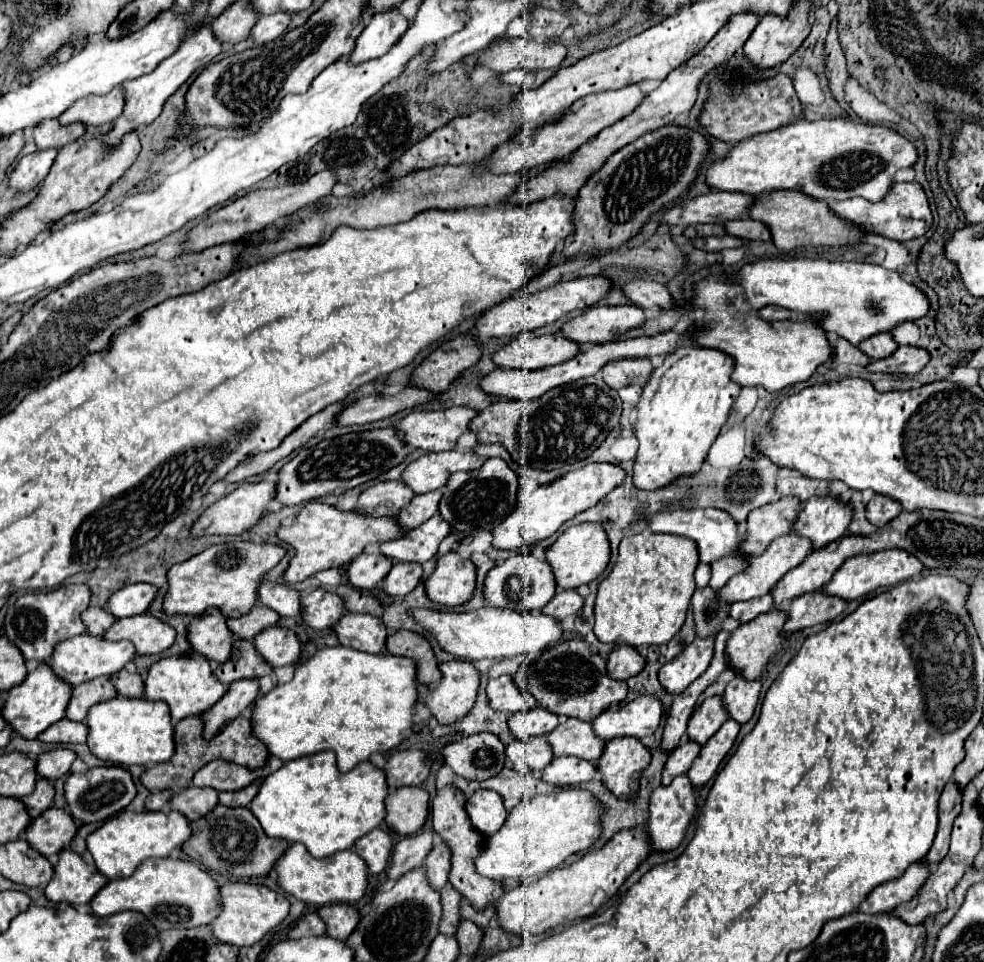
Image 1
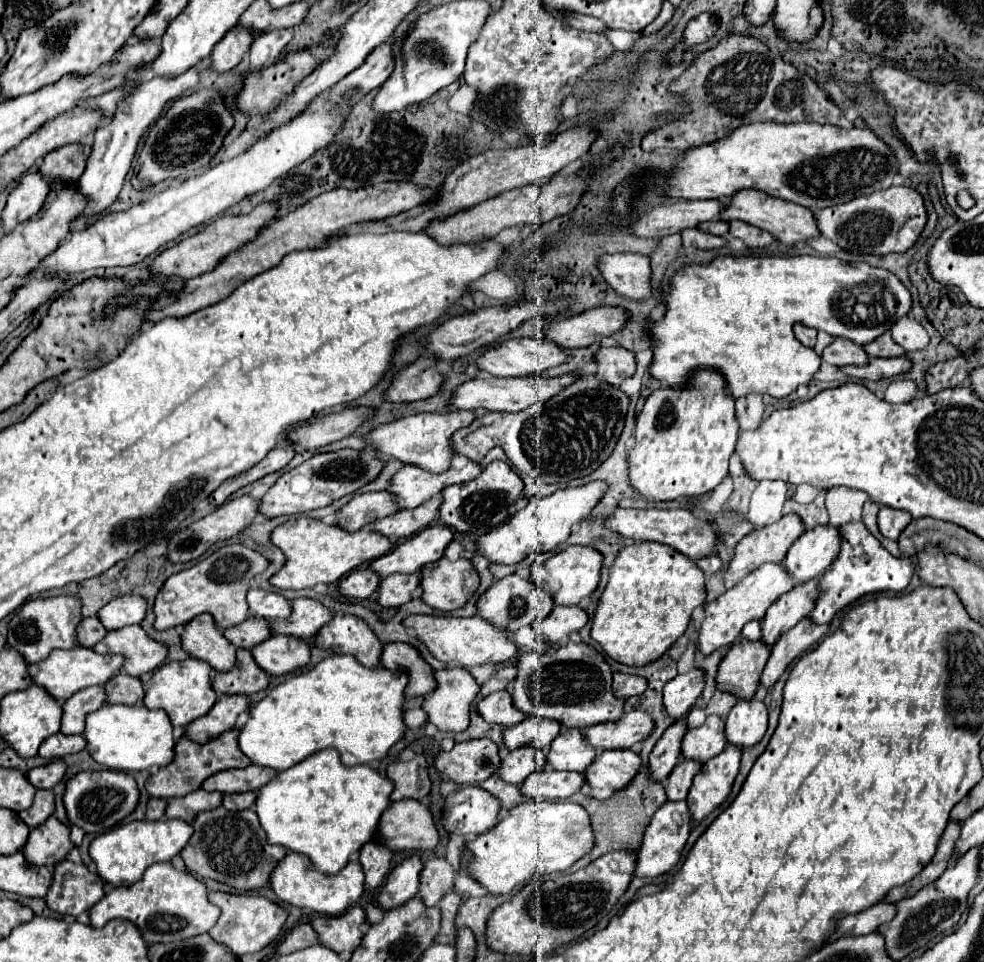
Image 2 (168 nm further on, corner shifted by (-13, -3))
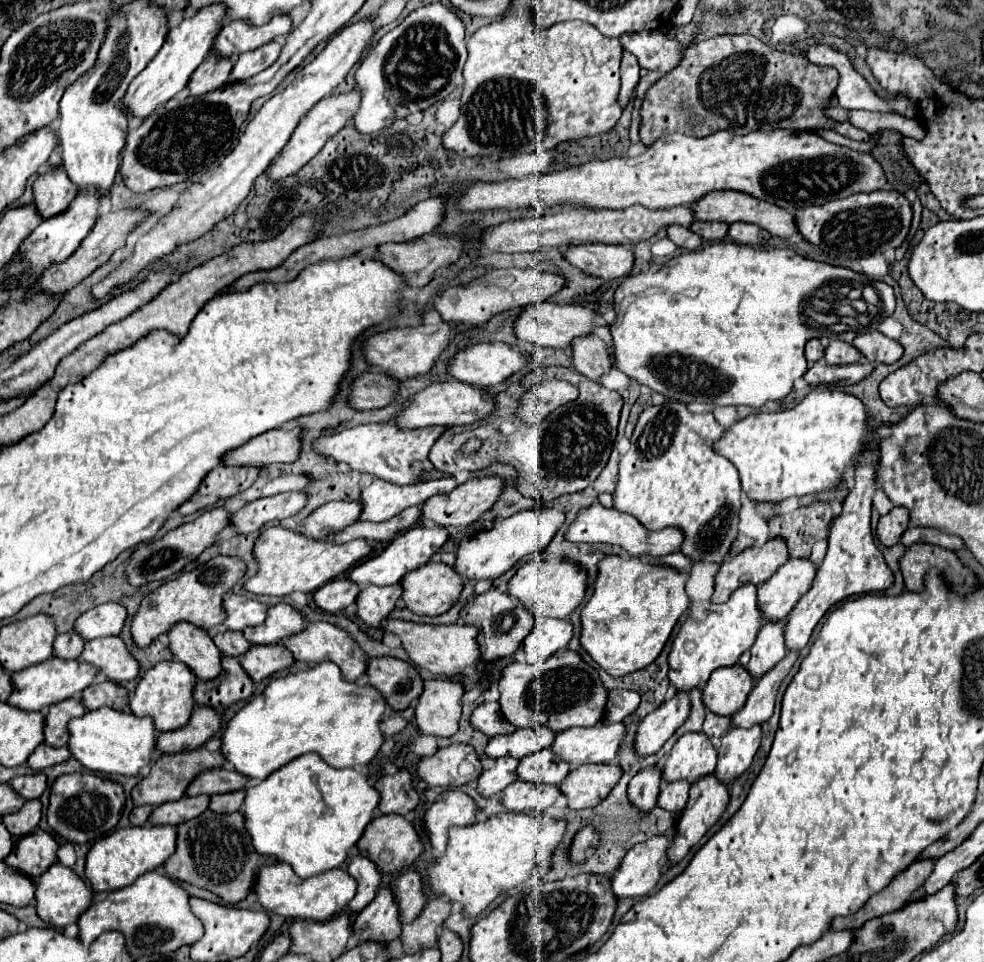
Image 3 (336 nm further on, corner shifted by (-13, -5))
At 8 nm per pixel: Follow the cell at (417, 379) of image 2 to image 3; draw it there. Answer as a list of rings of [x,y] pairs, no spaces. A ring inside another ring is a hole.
[[[365,372],[351,388],[351,406],[355,410],[375,410],[389,406],[399,394],[401,382],[383,372]]]

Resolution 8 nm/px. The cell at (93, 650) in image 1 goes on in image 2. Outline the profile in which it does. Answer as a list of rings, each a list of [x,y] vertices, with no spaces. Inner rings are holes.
[[[71,648],[71,650],[53,650],[43,662],[29,664],[27,672],[37,686],[47,690],[49,696],[53,696],[57,702],[65,702],[71,694],[89,688],[89,686],[103,686],[107,678],[111,678],[115,672],[121,670],[121,658],[117,654],[97,654],[91,648]]]

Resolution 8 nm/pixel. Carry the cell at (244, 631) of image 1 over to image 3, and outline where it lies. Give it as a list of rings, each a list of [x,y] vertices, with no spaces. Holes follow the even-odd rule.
[[[225,630],[225,632],[217,634],[213,638],[213,642],[217,644],[217,648],[223,654],[235,656],[235,658],[241,658],[251,648],[251,642],[243,636],[243,632],[231,632],[231,630]]]

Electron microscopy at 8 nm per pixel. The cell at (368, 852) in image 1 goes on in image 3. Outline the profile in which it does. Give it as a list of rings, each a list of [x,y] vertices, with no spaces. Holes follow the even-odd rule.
[[[359,852],[349,860],[347,872],[357,880],[357,894],[349,902],[351,912],[361,912],[377,894],[381,886],[381,872],[375,868],[375,862],[371,862],[367,856],[361,856]]]

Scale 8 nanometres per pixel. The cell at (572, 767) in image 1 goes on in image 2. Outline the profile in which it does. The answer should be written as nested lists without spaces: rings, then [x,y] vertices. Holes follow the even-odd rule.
[[[551,768],[531,773],[521,787],[523,796],[533,800],[565,800],[579,792],[583,786],[583,774],[579,772],[557,772]]]

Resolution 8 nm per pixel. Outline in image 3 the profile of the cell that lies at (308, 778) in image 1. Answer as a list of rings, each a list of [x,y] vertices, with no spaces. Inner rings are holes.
[[[311,752],[299,756],[297,760],[279,768],[257,786],[249,788],[243,814],[247,818],[247,830],[253,838],[257,852],[277,856],[279,860],[291,864],[297,876],[311,878],[345,864],[349,850],[355,848],[365,826],[373,820],[377,806],[379,792],[367,776],[355,772],[353,768],[335,770],[329,764],[325,764],[325,760],[319,754]]]

